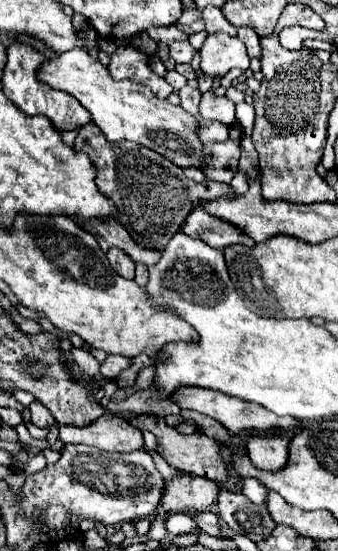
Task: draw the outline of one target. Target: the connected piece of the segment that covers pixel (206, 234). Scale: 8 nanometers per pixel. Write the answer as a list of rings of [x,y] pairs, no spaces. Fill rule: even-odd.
[[[197,207],[191,211],[183,231],[191,237],[203,239],[207,245],[215,249],[227,249],[229,245],[237,245],[237,243],[255,245],[255,241],[247,237],[247,233],[243,233],[239,227],[235,227],[225,219],[211,217],[203,207],[201,209]]]

